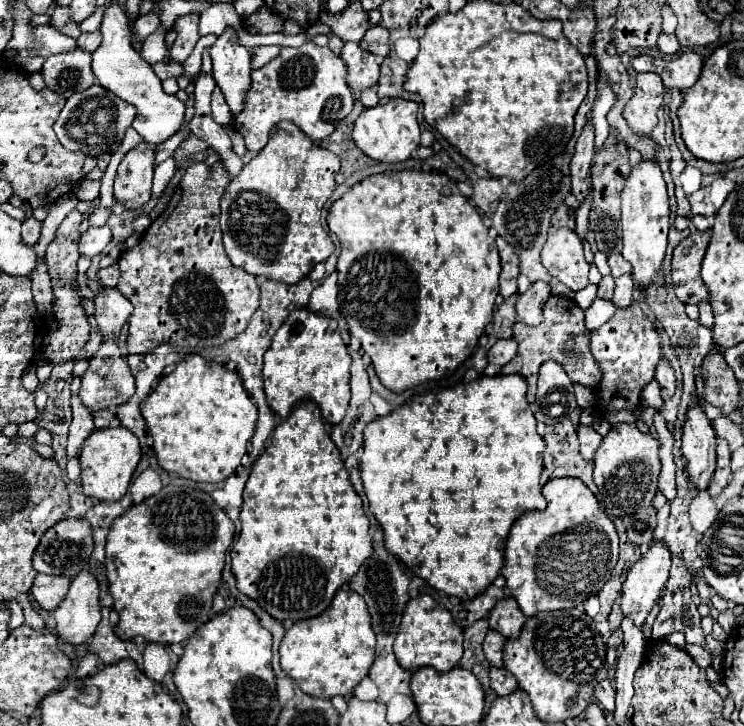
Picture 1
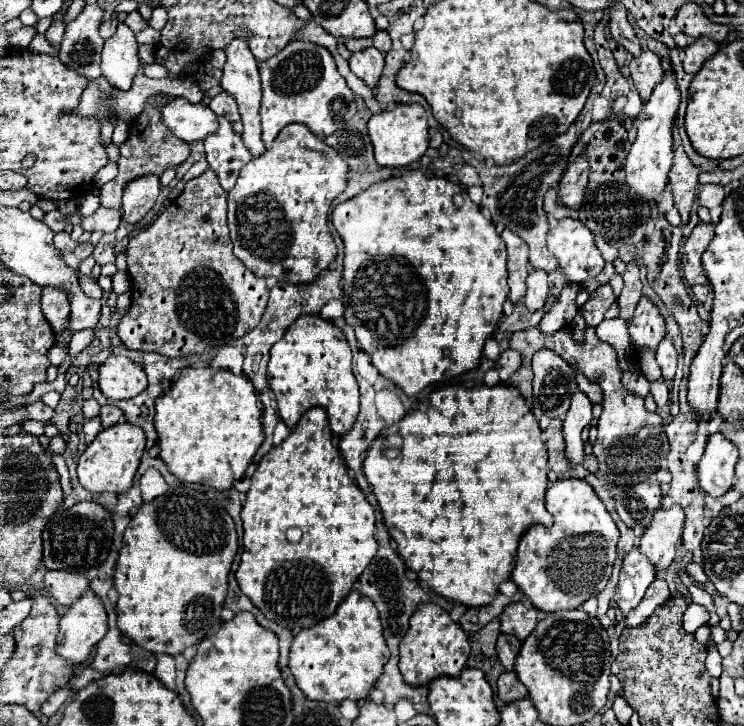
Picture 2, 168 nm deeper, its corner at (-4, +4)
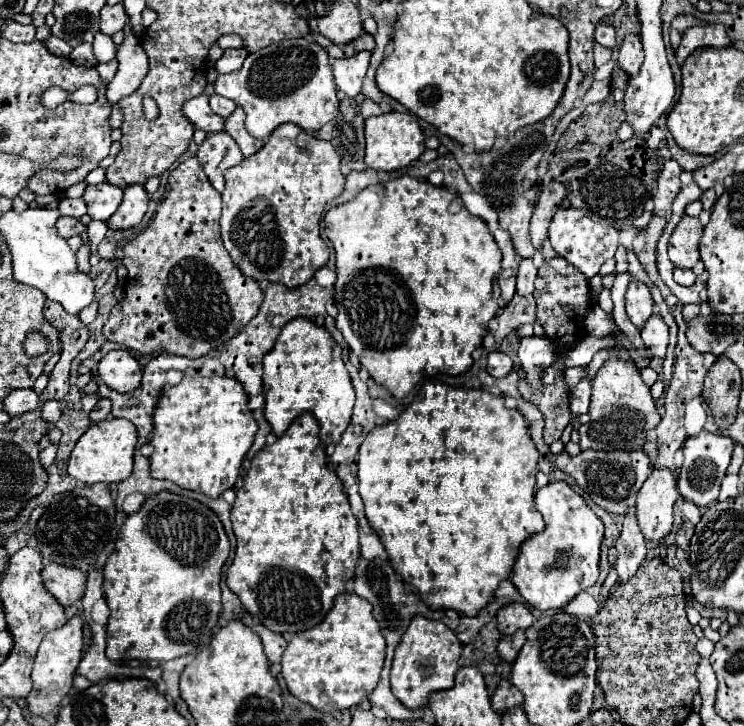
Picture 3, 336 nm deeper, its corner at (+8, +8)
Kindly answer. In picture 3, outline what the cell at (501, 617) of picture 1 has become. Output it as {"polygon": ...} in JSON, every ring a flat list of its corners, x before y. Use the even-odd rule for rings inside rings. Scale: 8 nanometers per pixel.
{"polygon":[[508,604,504,606,498,616,496,616,496,624,498,624,498,630,506,636,512,636,516,630,526,630,528,626,534,624,534,616,532,612,524,606,524,604]]}

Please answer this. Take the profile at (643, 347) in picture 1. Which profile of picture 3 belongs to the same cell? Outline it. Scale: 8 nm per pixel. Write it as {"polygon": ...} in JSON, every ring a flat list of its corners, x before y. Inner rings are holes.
{"polygon":[[632,280,628,286,626,314,634,322,636,328,642,328,642,324,654,314,654,302,650,296,650,288,640,280]]}

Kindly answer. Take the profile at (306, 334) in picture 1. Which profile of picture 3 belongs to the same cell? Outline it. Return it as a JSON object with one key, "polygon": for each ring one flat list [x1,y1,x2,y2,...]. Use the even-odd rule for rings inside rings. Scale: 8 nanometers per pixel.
{"polygon":[[308,318,288,322,276,346,264,356,264,394,264,414,276,436,284,434,294,418,310,412,320,424,322,444,340,442,354,408,354,386,342,362,342,348,326,328,316,326]]}

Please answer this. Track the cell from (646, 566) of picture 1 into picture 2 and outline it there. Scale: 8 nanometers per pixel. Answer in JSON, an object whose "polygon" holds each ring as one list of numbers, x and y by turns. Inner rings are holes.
{"polygon":[[662,504,658,512,654,514,650,526,646,528,642,542,640,542,640,554,656,566,656,570,666,570,676,556,676,546,680,544,682,530,684,530,686,516,680,506,666,506]]}

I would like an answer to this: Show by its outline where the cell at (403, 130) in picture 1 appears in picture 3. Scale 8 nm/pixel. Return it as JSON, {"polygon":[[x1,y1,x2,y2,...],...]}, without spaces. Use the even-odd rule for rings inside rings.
{"polygon":[[388,112,366,120,366,166,374,170,400,170,410,166,426,150,418,118,410,112]]}

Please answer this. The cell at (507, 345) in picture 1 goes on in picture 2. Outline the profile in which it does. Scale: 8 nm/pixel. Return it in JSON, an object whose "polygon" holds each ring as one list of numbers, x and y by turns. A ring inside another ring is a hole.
{"polygon":[[512,348,504,350,504,352,500,354,498,362,496,362,496,370,498,370,498,374,500,374,500,380,506,382,506,380,518,370,518,366,520,366,520,352,516,352,516,350,512,350]]}

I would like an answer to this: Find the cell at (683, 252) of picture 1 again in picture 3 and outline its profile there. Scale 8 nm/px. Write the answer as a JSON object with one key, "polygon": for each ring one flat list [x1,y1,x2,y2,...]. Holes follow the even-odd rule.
{"polygon":[[682,216,682,220,674,228,674,232,670,236,670,244,668,244,668,256,674,266,692,268,698,262,698,258,700,258,698,244,702,238,702,230,704,230,704,226,700,224,698,218]]}

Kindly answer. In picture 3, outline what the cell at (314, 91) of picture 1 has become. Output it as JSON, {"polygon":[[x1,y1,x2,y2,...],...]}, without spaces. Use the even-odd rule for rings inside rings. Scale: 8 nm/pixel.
{"polygon":[[290,38,248,54,240,70,218,76,214,92,244,108,248,132,262,140,286,122,306,132,318,132,338,114,338,96,328,52,310,38]]}

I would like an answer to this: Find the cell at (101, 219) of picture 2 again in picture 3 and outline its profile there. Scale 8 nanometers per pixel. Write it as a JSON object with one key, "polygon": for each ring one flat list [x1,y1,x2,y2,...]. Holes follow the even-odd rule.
{"polygon":[[100,182,86,188,84,200,88,206,88,216,92,220,106,222,122,202,122,188,112,186,110,182]]}

